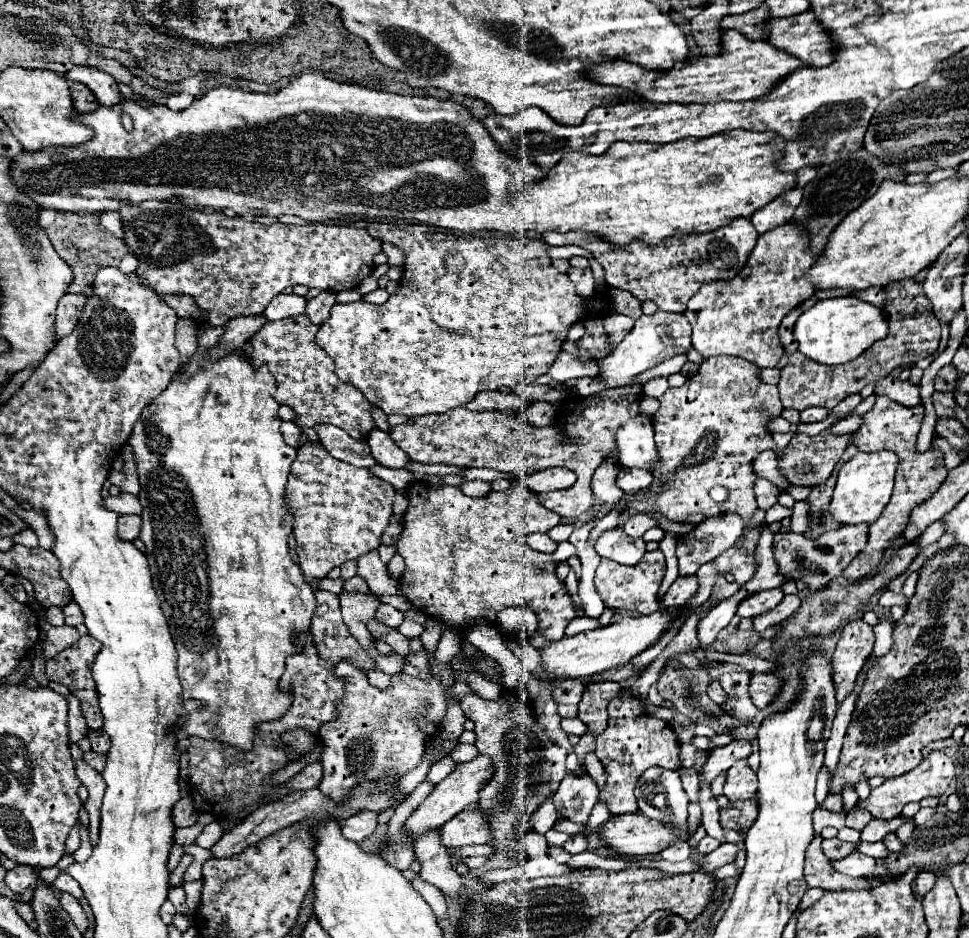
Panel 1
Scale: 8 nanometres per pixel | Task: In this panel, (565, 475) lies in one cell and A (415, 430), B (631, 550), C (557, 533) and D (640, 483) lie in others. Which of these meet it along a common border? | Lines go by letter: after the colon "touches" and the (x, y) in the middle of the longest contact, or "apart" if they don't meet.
A: touches (563, 488)
B: apart
C: apart
D: apart

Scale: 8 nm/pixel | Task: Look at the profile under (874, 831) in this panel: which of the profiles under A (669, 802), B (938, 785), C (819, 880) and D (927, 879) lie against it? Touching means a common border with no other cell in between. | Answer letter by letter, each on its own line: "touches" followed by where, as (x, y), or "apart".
A: apart
B: touches (886, 819)
C: apart
D: apart

